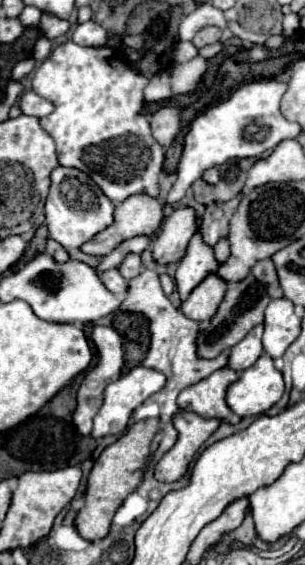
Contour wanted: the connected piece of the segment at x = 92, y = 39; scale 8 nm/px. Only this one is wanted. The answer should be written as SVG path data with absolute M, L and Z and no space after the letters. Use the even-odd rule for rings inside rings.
M89 20L85 24L75 26L73 40L81 46L105 46L107 44L107 32L99 24Z

